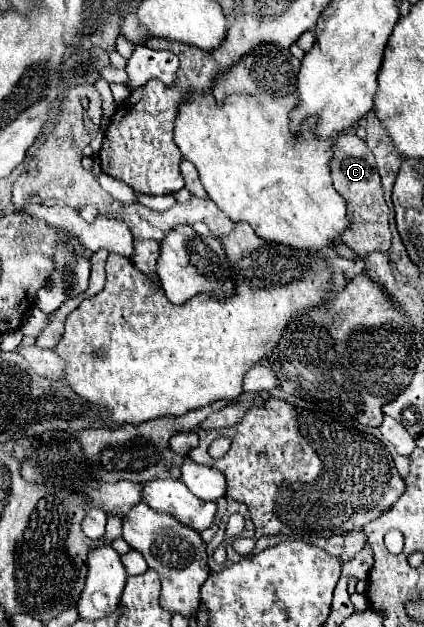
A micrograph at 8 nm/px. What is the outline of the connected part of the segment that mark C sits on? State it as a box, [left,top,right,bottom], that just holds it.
[330,132,392,256]

